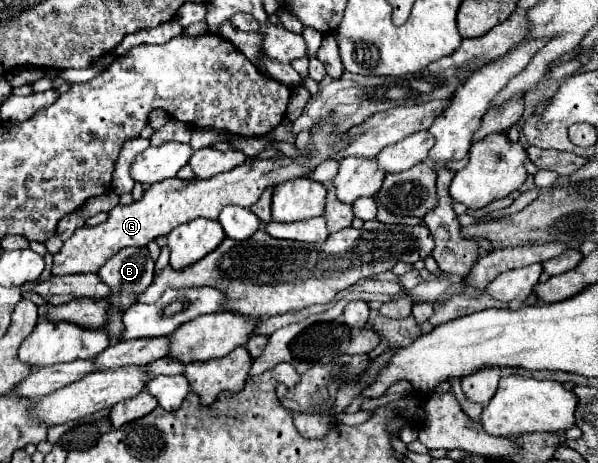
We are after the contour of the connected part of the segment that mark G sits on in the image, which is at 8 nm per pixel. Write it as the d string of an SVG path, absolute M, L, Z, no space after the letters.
M320 127L320 131L316 131L316 135L312 135L310 139L310 157L308 157L308 165L302 165L300 159L292 159L292 163L288 163L288 167L280 167L280 163L268 163L268 161L260 161L256 163L256 159L244 163L244 167L236 167L224 175L214 175L212 179L190 179L190 181L182 181L182 179L166 179L166 181L160 181L156 185L152 185L144 197L140 201L134 201L132 205L116 205L112 209L112 213L108 213L108 219L96 227L80 227L74 231L74 235L70 239L64 241L62 249L54 255L54 265L52 265L52 273L54 275L74 275L74 273L98 273L98 269L104 265L104 259L108 259L110 255L114 255L116 251L124 249L124 247L144 247L146 243L150 243L152 239L158 239L158 237L166 237L174 227L182 225L182 223L188 223L192 219L198 219L198 217L204 217L204 219L218 219L220 211L226 207L226 205L240 205L240 207L250 207L254 205L262 191L266 187L274 187L274 185L280 185L284 181L290 181L294 177L300 177L300 175L308 175L318 163L322 163L328 155L332 155L332 147L344 147L344 139L342 135L336 135L332 133L332 127Z

